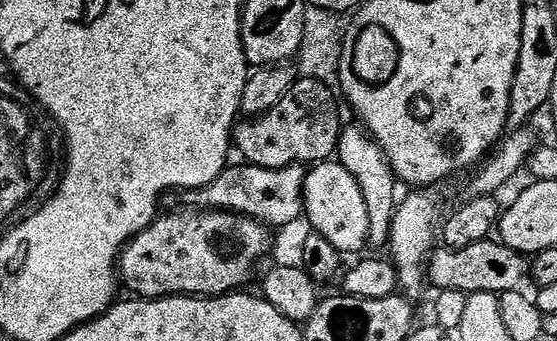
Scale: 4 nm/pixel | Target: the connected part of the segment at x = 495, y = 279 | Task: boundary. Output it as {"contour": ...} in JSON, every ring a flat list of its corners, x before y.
{"contour":[[489,239,482,243,474,243,474,247,461,249,437,248,429,257,426,266,426,277,436,284,437,290,449,289,463,293,508,293,512,289,520,289,525,277,529,276,530,265,525,254,516,253,499,240]]}

